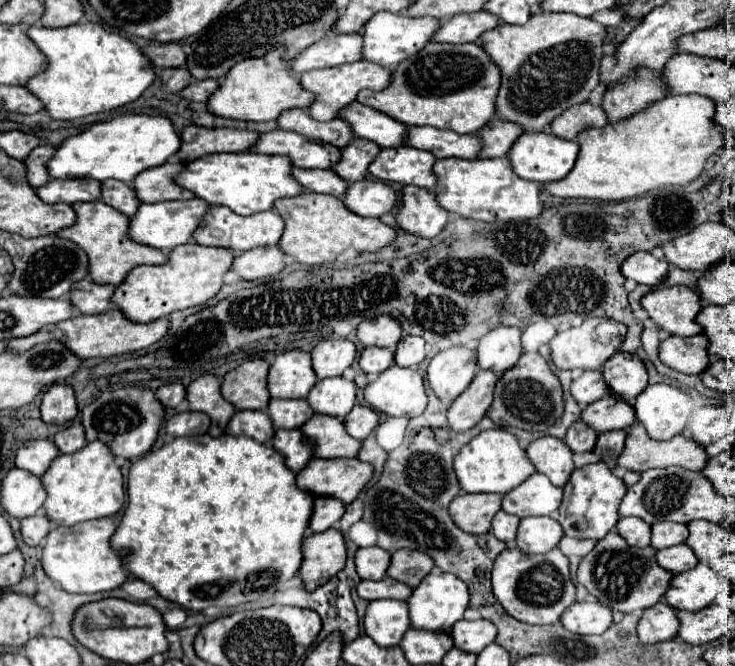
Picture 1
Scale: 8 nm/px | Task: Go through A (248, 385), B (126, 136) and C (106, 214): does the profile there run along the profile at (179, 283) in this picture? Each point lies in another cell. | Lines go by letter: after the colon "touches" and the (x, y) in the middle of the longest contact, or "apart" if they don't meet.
A: apart
B: apart
C: touches (144, 264)

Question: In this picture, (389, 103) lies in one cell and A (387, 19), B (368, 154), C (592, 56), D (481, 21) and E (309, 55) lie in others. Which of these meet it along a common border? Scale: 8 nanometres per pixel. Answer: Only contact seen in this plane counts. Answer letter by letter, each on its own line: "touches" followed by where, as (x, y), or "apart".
A: touches (413, 55)
B: apart
C: touches (500, 73)
D: touches (454, 42)
E: apart

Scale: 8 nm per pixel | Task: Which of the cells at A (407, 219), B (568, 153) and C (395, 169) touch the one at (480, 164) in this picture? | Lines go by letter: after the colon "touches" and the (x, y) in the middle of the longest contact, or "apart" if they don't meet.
A: touches (439, 202)
B: touches (517, 173)
C: touches (436, 175)

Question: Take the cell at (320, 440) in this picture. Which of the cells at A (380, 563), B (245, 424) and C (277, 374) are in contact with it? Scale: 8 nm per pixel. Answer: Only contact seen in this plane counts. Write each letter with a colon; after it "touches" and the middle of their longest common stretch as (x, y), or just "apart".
A: apart
B: apart
C: apart

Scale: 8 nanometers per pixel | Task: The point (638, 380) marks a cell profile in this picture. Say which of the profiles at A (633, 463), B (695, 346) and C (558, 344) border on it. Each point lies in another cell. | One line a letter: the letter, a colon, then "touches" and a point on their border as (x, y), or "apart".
A: apart
B: apart
C: touches (608, 360)

